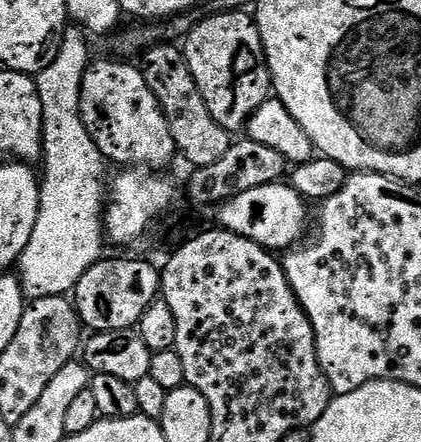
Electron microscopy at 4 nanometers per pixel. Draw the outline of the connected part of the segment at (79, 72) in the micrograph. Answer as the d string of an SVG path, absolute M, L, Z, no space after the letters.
M76 25L66 26L63 41L59 45L59 53L47 69L43 69L35 78L39 89L39 101L43 101L43 133L41 134L41 154L45 163L45 175L40 176L41 204L39 217L35 221L35 229L31 233L31 241L27 241L27 249L23 249L19 260L19 278L21 292L26 300L39 297L68 296L77 286L77 282L102 258L104 247L107 247L107 236L103 216L107 206L107 187L101 184L105 179L107 160L103 153L91 141L91 133L87 133L87 125L83 125L81 116L81 82L91 62L89 55L90 36Z

